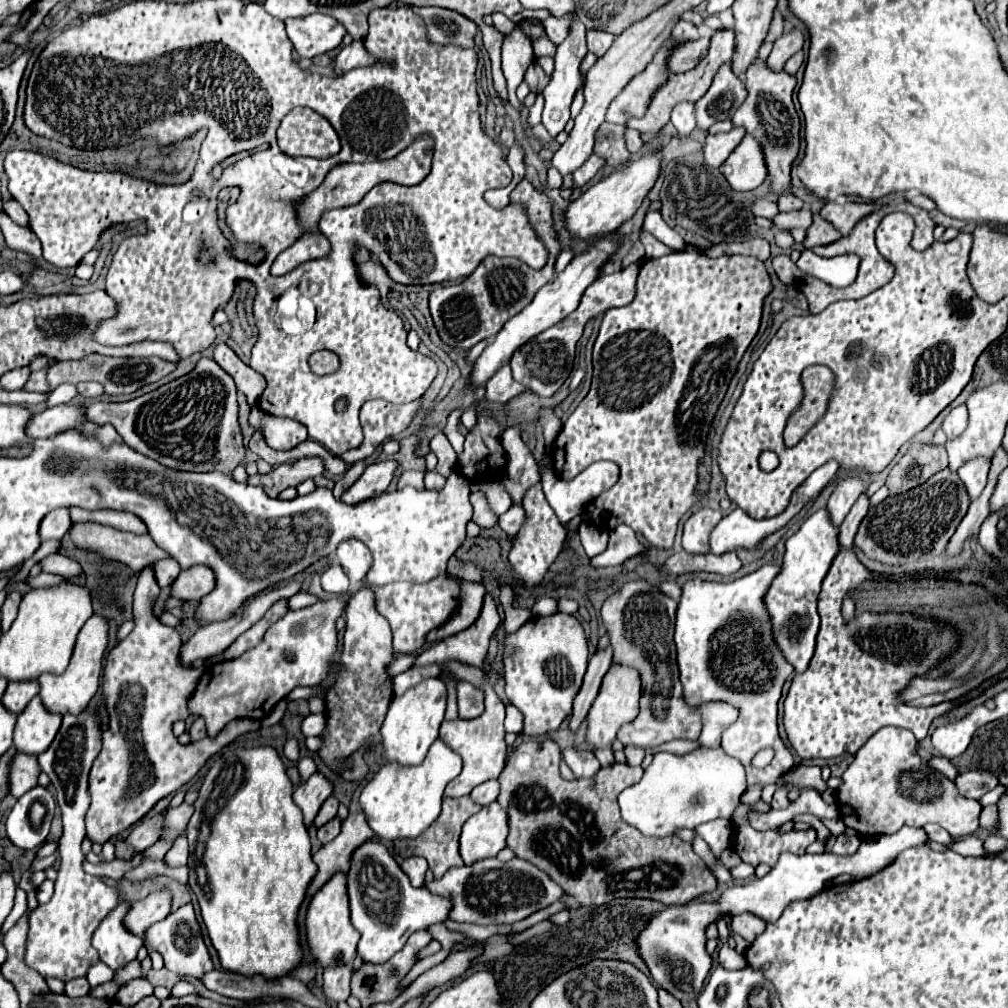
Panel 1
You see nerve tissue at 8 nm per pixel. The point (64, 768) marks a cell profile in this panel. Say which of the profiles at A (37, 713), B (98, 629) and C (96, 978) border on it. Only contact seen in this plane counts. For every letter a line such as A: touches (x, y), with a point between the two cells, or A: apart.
A: touches (54, 737)
B: touches (74, 713)
C: touches (91, 966)

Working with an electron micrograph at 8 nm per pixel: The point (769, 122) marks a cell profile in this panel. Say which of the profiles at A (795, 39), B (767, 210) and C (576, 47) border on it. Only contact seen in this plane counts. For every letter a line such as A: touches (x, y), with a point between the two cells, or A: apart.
A: touches (772, 68)
B: touches (777, 205)
C: apart

